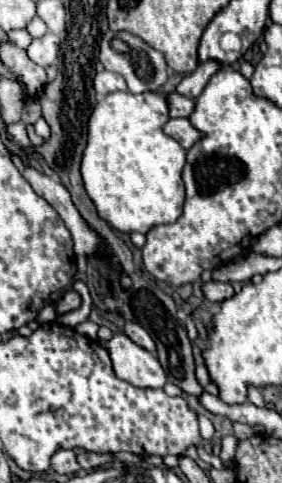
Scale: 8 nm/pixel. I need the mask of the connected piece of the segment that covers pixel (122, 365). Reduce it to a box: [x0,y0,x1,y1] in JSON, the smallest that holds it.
[101,333,167,389]

